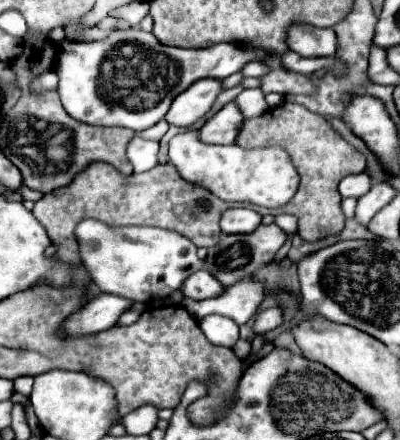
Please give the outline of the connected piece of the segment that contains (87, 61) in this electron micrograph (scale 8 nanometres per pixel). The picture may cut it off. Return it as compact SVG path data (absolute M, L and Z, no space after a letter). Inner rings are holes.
M141 29L113 33L107 41L73 43L61 41L55 73L59 75L59 95L65 111L83 123L105 127L127 127L133 131L149 129L169 111L173 99L195 81L211 77L225 79L245 63L261 59L263 51L247 45L219 43L211 49L169 47Z

